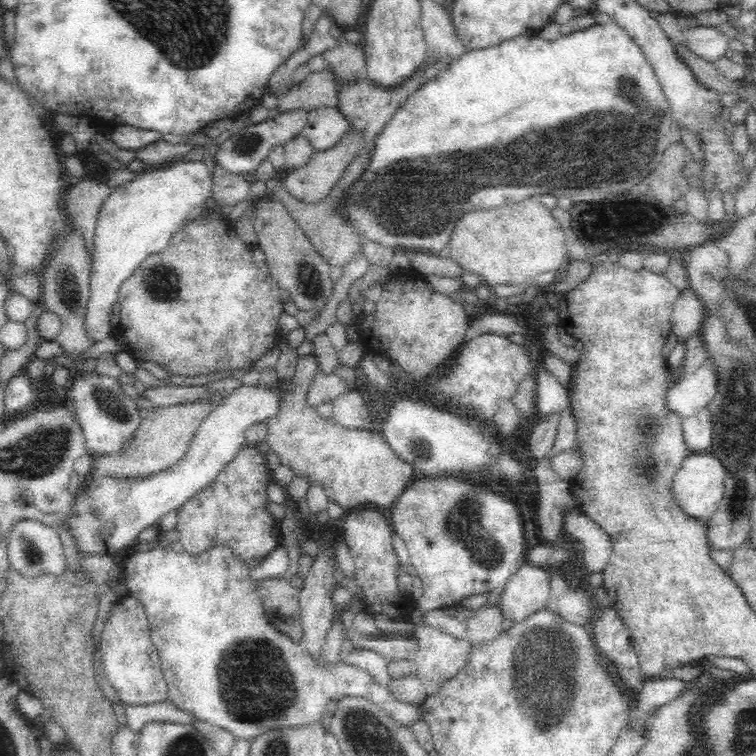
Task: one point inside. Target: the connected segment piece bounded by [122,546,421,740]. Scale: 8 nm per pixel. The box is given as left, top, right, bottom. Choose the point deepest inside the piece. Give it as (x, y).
(224, 663)

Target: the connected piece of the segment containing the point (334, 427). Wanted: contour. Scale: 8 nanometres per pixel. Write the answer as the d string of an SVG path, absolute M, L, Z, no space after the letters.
M314 356L299 360L296 372L297 379L294 380L296 396L288 396L280 416L268 418L266 421L269 429L267 444L274 454L279 456L281 464L292 468L298 475L308 473L312 476L312 482L322 484L326 494L336 498L344 510L372 505L386 511L398 494L402 492L402 489L419 476L419 470L414 463L398 458L397 454L388 449L386 443L380 438L380 434L360 428L346 428L334 423L330 418L321 418L314 408L310 408L305 392L317 370L318 366Z

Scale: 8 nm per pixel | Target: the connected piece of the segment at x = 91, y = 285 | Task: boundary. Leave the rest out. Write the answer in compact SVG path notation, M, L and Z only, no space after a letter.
M202 161L180 162L171 167L159 166L151 172L139 175L132 181L112 189L112 192L101 204L95 222L94 236L92 236L92 250L89 258L89 279L87 282L88 302L82 314L82 331L90 345L104 341L112 332L112 309L118 303L120 285L124 282L136 266L148 253L155 253L166 248L170 237L198 213L202 213L202 206L206 198L210 198L213 189L213 179Z

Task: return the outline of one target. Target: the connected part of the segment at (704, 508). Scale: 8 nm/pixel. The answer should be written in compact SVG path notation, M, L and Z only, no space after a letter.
M710 450L697 451L683 458L681 465L675 470L671 487L676 500L688 515L708 522L722 500L724 479L725 468L720 458Z

